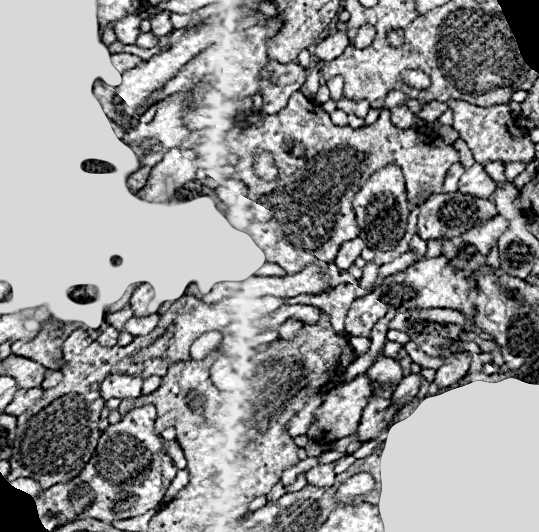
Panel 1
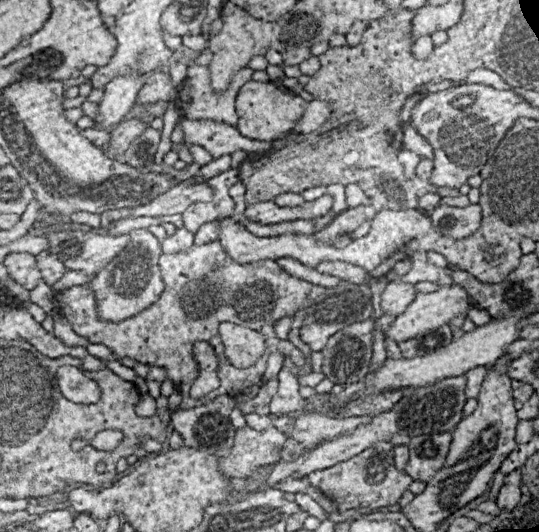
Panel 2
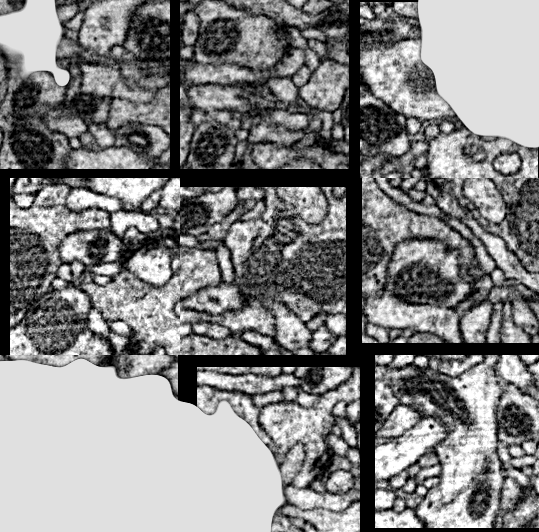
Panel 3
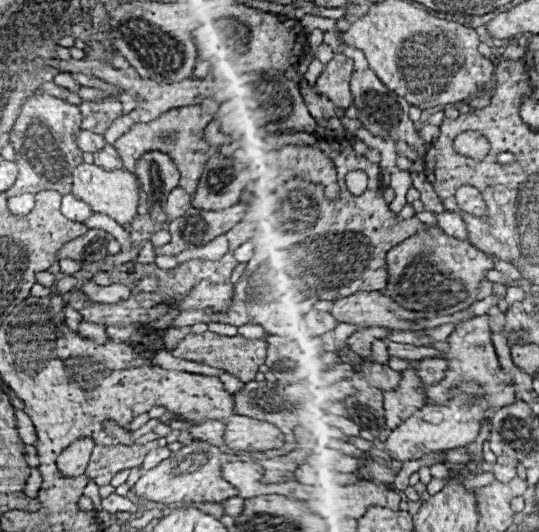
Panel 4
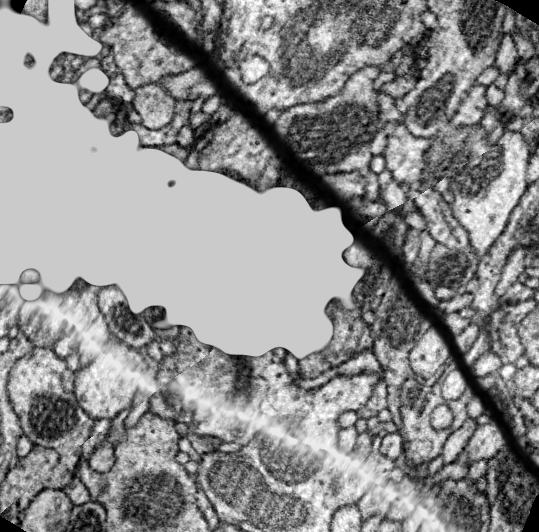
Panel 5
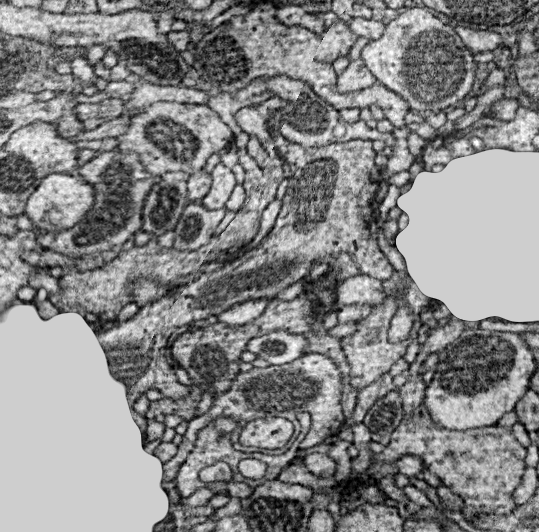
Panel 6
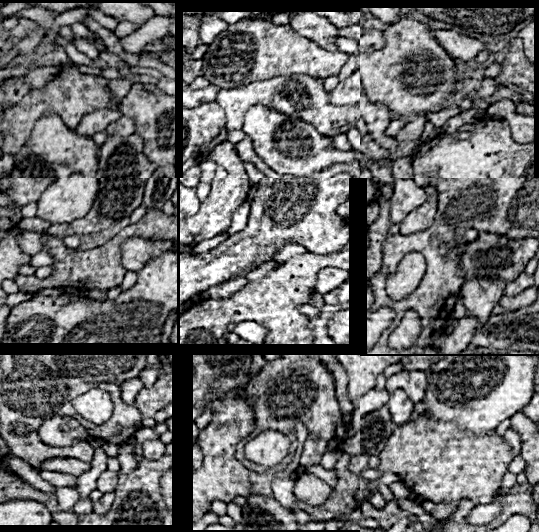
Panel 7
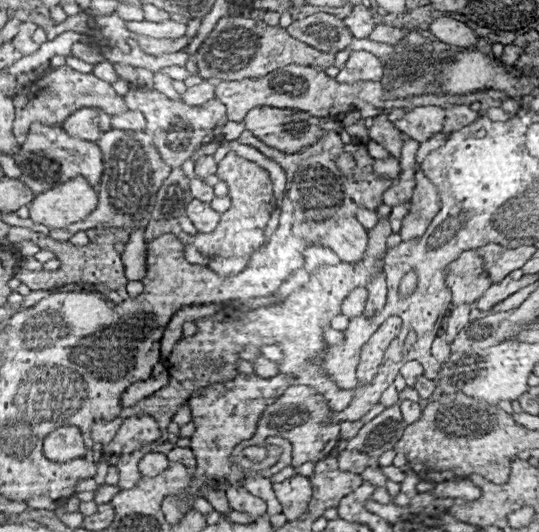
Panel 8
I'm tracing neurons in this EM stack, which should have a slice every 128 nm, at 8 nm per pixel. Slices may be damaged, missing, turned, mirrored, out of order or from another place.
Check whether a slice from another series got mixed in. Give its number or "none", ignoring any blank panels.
none

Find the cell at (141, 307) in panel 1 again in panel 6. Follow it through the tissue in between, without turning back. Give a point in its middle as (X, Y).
(199, 184)

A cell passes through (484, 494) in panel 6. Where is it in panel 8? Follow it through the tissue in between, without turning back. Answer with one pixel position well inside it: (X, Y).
(457, 436)

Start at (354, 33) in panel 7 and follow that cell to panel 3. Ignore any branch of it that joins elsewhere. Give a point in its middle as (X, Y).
(315, 5)

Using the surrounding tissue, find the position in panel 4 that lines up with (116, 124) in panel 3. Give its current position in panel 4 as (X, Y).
(129, 144)

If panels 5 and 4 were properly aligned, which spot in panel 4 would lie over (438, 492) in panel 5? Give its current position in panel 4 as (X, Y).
(142, 525)

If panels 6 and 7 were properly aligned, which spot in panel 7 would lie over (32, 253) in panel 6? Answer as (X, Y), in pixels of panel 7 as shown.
(48, 238)

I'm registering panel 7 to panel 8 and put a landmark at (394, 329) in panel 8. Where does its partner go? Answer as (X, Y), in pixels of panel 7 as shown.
(386, 314)

